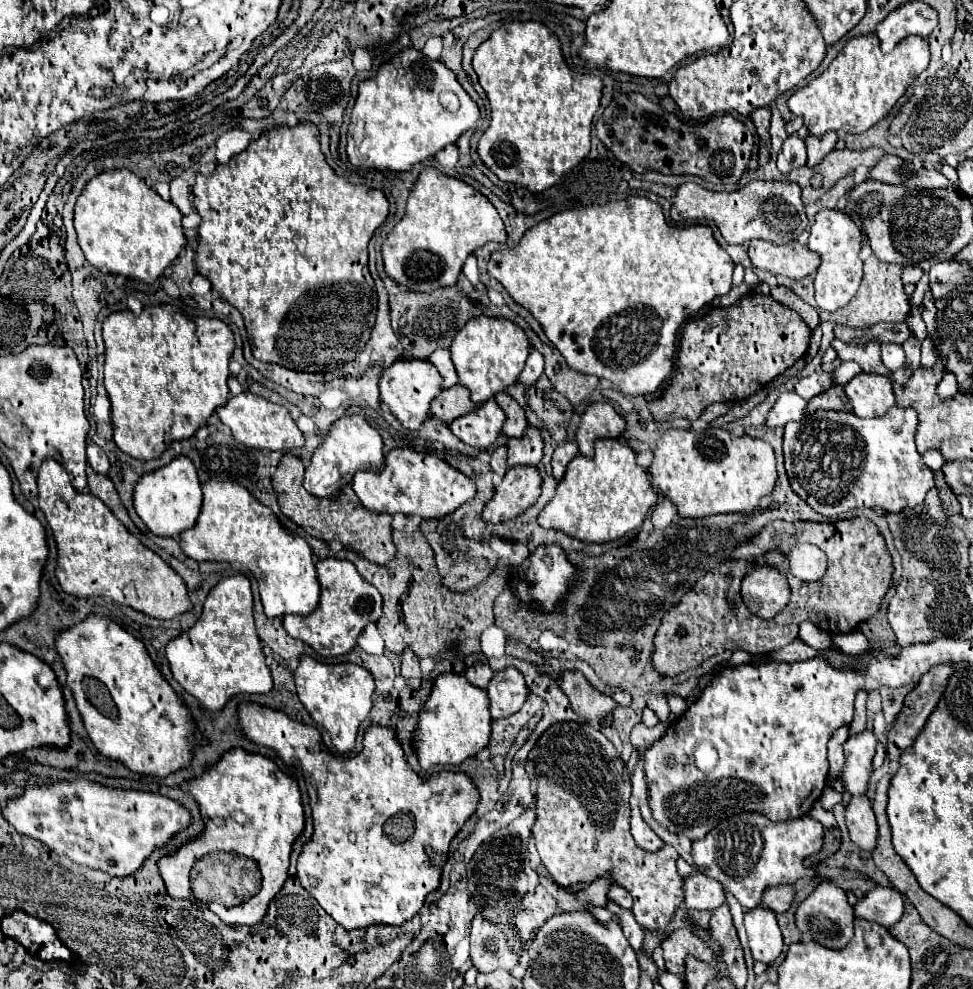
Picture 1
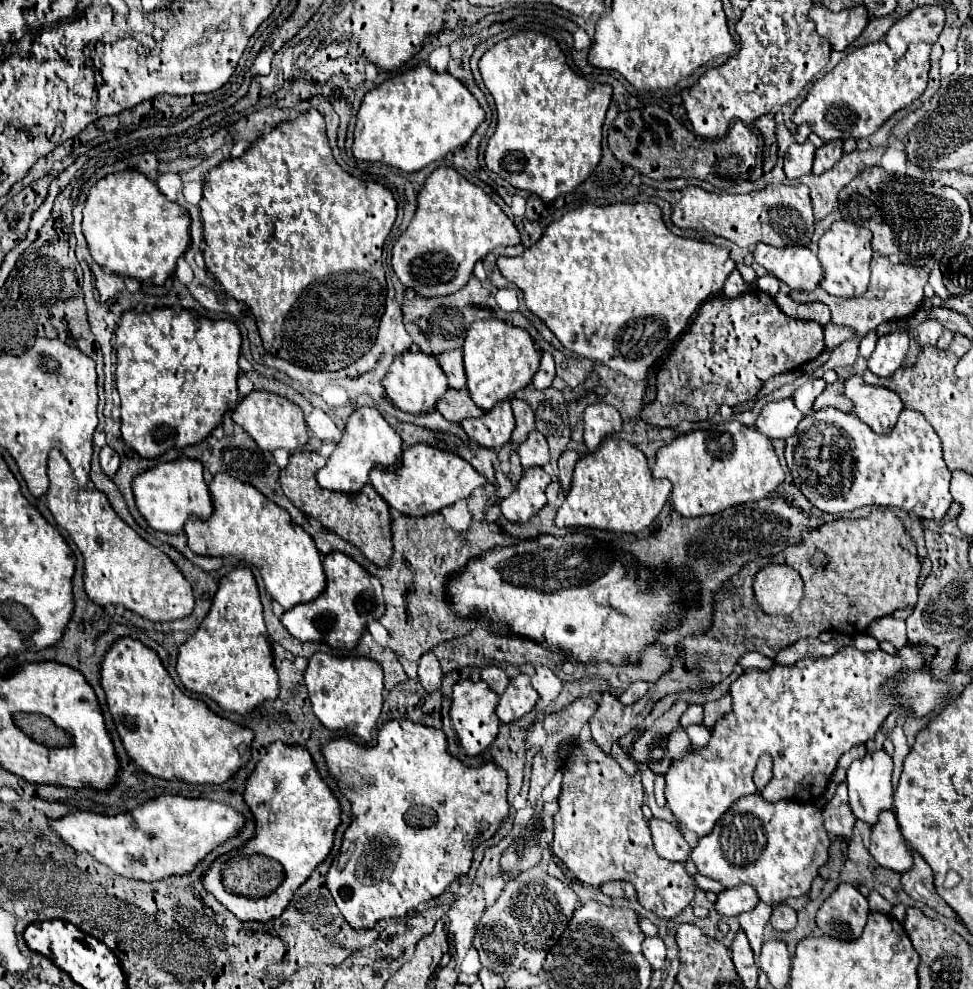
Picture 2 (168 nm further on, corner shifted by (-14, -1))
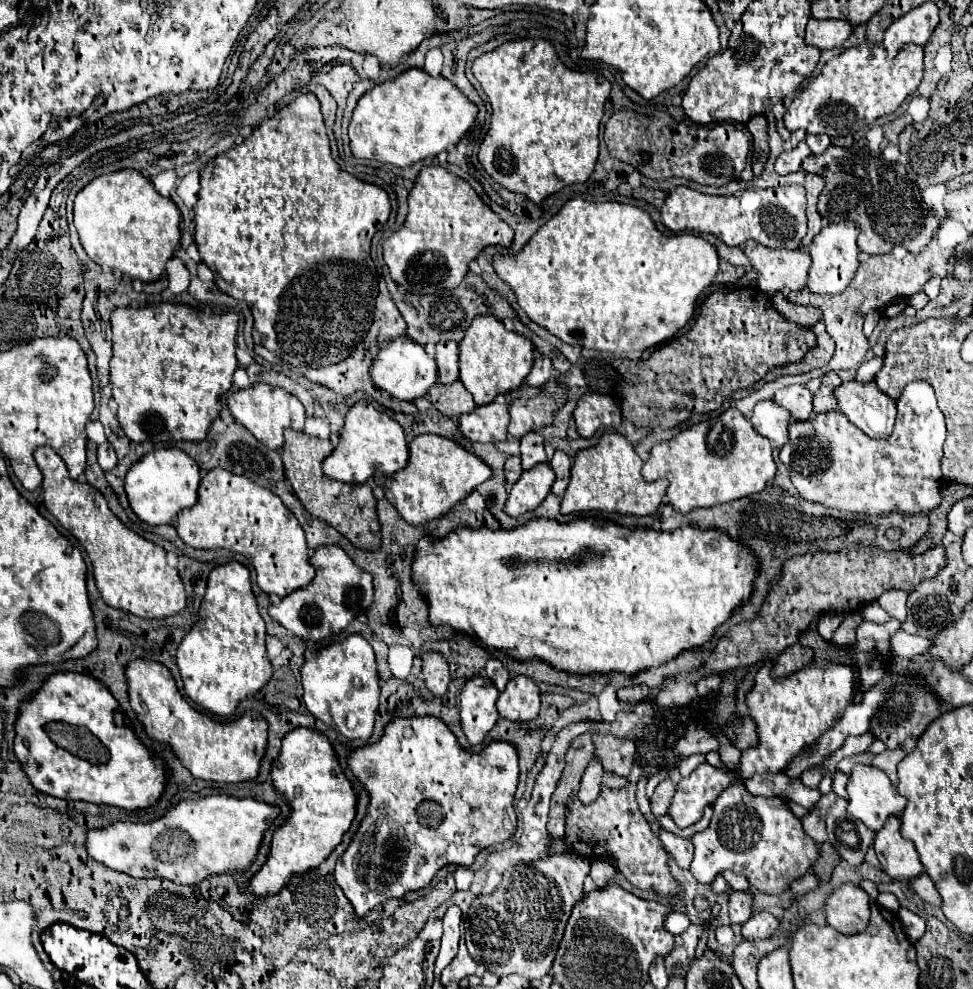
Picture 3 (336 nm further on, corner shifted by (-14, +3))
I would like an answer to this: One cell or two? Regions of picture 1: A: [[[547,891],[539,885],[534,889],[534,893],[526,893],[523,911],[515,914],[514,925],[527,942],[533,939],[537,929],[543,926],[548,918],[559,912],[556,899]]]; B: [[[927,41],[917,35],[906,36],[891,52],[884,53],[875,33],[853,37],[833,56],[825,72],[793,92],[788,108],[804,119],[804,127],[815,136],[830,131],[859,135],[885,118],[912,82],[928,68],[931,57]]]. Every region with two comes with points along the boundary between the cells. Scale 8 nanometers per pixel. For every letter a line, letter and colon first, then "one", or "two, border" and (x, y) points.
A: one
B: one

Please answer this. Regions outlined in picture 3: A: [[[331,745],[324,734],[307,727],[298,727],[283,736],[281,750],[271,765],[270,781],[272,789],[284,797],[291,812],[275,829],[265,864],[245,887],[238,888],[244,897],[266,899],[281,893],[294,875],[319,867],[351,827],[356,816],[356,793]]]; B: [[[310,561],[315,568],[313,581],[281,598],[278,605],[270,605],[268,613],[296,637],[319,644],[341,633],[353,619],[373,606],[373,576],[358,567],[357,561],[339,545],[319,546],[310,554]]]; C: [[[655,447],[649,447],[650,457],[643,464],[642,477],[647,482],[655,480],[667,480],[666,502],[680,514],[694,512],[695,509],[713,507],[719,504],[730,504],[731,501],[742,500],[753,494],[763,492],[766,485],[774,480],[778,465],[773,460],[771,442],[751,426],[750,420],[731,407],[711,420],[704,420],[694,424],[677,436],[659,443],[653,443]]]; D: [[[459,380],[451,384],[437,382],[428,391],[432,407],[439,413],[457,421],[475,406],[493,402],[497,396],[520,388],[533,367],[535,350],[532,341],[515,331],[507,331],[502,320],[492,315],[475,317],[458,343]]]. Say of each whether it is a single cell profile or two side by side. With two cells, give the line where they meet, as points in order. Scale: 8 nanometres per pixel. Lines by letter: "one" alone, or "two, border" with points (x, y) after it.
A: one
B: one
C: one
D: two, border (459, 379), (459, 382), (470, 394), (476, 405)

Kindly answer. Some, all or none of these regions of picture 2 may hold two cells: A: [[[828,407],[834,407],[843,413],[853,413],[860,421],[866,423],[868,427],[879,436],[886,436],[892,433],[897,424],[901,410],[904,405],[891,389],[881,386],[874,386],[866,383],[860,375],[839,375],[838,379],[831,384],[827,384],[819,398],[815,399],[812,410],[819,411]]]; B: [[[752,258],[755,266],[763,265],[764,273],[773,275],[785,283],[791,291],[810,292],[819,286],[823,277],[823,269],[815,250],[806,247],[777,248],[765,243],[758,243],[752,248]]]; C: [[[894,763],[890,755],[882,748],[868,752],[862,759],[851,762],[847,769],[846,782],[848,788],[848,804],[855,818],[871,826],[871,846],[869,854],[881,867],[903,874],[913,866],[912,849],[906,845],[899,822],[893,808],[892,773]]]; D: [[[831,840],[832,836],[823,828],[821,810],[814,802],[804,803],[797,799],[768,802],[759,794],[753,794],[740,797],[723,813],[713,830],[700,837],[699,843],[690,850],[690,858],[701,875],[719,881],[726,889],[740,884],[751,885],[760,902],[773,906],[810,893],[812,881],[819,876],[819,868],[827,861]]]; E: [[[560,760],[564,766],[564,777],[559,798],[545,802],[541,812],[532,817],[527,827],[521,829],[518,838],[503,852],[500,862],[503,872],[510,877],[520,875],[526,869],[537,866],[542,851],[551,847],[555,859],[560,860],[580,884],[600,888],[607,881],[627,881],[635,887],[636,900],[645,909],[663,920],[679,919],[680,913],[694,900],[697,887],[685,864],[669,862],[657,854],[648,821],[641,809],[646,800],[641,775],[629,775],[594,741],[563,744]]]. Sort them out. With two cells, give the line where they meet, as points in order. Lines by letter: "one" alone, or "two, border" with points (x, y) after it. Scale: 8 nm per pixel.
A: two, border (846, 377), (843, 391), (851, 402), (852, 411)
B: one
C: two, border (893, 810), (882, 812), (871, 827)
D: one
E: two, border (558, 799), (557, 809), (553, 815), (553, 838), (550, 846)

